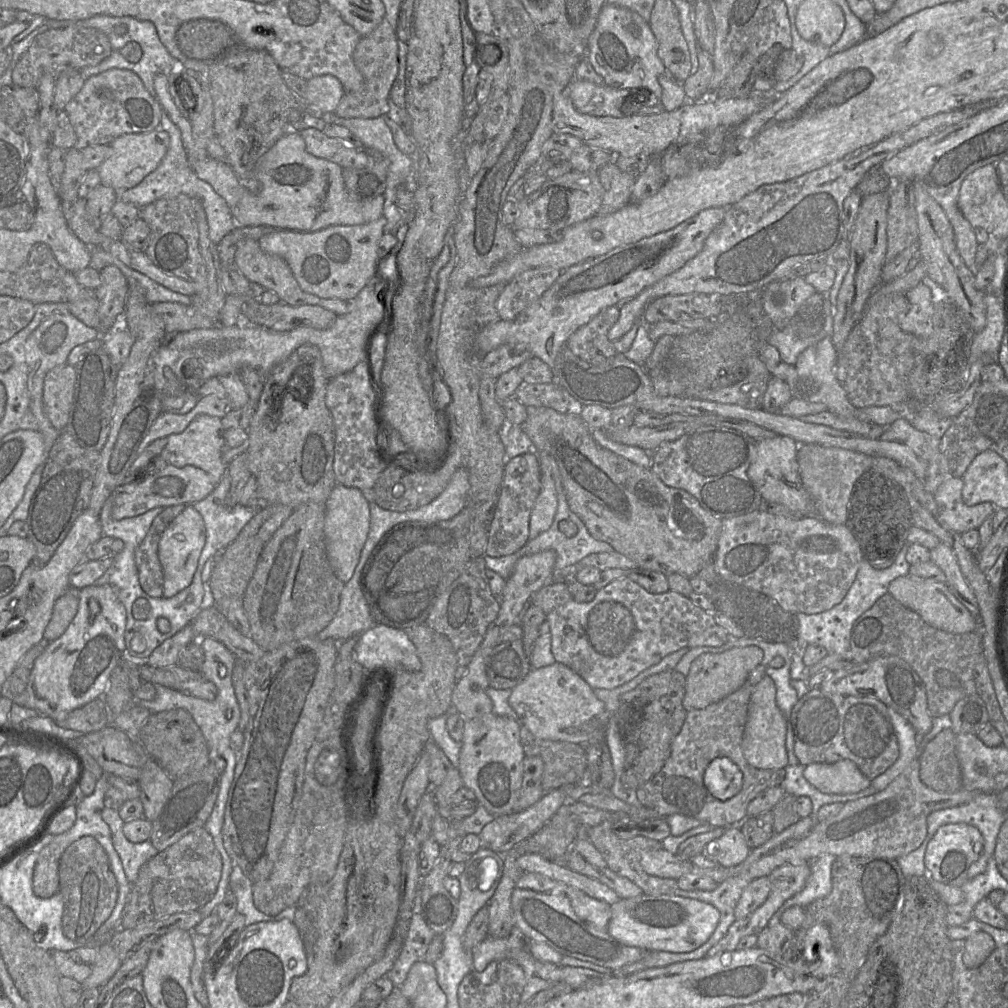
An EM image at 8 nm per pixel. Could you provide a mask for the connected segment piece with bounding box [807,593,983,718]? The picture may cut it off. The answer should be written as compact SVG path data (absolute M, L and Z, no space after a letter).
M886 593L855 621L849 649L841 654L827 654L808 667L807 672L813 676L822 670L846 669L880 656L899 657L921 678L926 689L928 710L933 718L937 718L950 714L959 700L977 694L974 666L982 651L982 638L977 631L953 634L934 628Z

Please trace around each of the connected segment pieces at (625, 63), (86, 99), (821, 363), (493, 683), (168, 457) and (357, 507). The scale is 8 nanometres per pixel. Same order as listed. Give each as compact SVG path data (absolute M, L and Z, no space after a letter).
M606 3L589 38L585 57L606 85L656 96L660 101L662 87L658 78L666 73L666 68L658 56L657 41L649 23L638 13Z
M112 68L88 78L79 93L65 106L77 141L73 148L83 150L91 145L109 145L123 134L146 133L159 128L162 108L157 99L150 95L140 77L127 69Z
M826 336L814 345L807 347L797 358L794 364L794 373L789 375L786 383L792 397L810 402L824 403L828 411L843 417L854 417L855 407L846 397L844 386L841 385L835 373L837 351L831 337Z
M522 639L497 644L486 660L489 686L498 690L512 689L532 670Z
M200 415L179 434L167 437L167 445L160 456L175 467L192 465L207 472L216 482L219 482L227 472L227 466L222 458L222 449L225 444L222 419L209 415Z
M337 484L325 502L324 535L326 554L336 577L347 583L359 562L361 550L368 536L370 507L362 490Z

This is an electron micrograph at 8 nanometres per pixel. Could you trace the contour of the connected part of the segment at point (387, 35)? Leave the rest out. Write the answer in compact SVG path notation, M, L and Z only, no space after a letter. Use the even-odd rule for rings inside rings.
M386 18L370 34L360 38L353 52L353 61L363 77L363 84L357 91L345 92L333 113L341 118L375 118L387 115L389 93L398 71L398 44L395 29Z

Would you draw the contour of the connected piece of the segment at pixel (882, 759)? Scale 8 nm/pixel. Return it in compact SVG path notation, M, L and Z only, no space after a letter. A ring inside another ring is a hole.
M819 688L810 689L792 708L789 723L794 735L794 753L803 766L851 760L872 781L899 757L888 707L874 697L824 694Z

